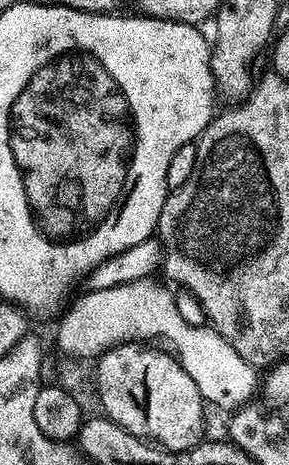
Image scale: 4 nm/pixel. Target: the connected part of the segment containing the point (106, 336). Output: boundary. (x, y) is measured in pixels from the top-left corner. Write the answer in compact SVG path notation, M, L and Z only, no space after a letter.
M151 278L112 286L109 290L83 291L83 296L79 295L57 321L59 350L66 358L90 362L122 344L149 341L146 339L150 332L163 332L170 339L173 355L177 356L184 370L188 370L192 382L196 382L196 390L200 390L207 405L215 404L226 414L247 407L253 401L250 399L254 392L256 396L259 389L259 373L251 364L244 362L232 346L228 346L226 339L215 328L205 323L189 324L182 317L173 294L165 288L167 285L157 284L156 281Z

